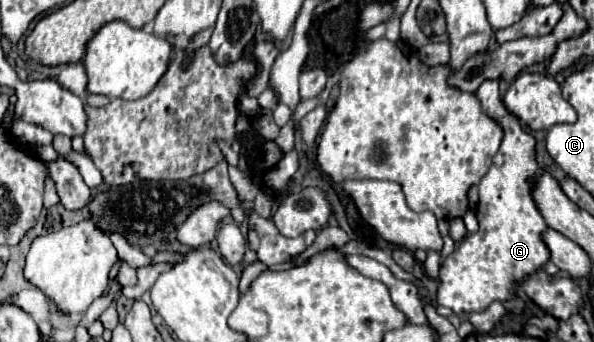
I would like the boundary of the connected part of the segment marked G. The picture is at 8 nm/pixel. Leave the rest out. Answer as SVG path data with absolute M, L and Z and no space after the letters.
M485 80L475 90L475 96L483 112L503 128L503 142L489 172L479 182L479 230L465 236L441 262L437 304L451 308L455 314L483 312L491 302L515 300L523 278L537 274L545 268L545 262L549 262L549 248L543 242L547 224L533 198L533 178L541 174L535 160L535 138L531 132L525 132L521 122L503 106L497 80Z

